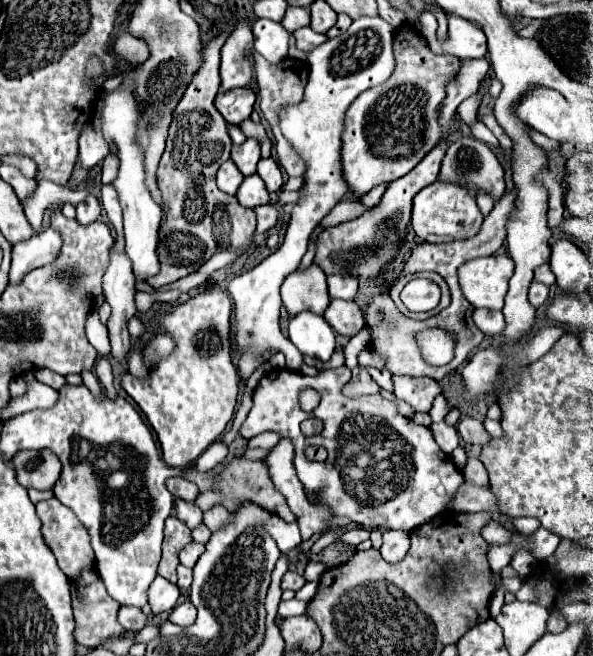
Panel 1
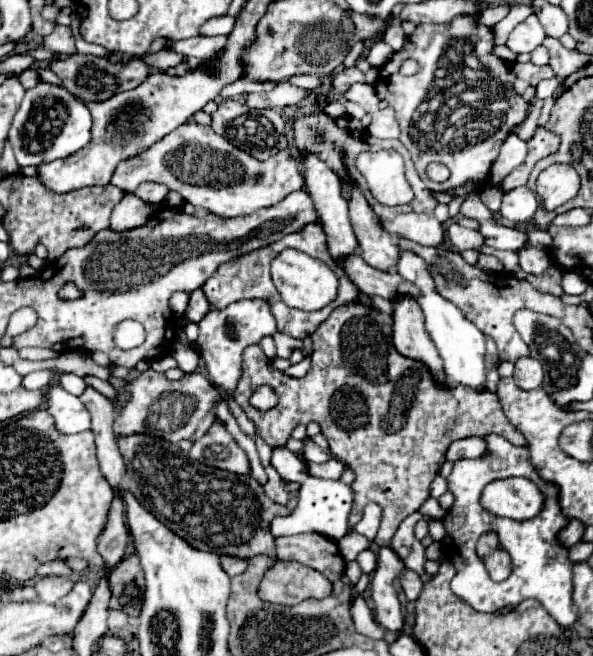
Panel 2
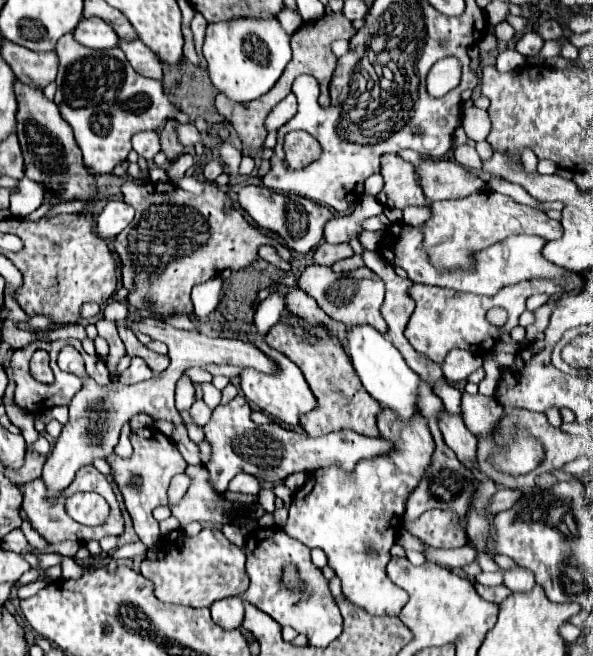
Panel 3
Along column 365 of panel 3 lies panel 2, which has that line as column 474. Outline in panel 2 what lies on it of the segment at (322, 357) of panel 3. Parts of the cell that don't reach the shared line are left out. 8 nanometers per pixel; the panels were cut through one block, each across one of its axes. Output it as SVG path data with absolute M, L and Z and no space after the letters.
M358 302L338 306L330 314L330 318L316 328L316 334L312 334L310 370L298 380L290 380L290 376L286 376L278 368L268 366L262 348L252 346L252 390L256 390L258 386L272 386L278 404L268 412L260 412L256 408L252 410L256 434L260 434L260 438L264 438L268 446L278 448L286 446L290 432L298 424L320 424L322 434L328 440L330 454L336 460L344 462L348 468L352 468L356 476L352 482L354 504L350 510L350 526L360 522L364 506L368 502L376 502L384 510L378 536L374 538L376 546L390 546L390 540L398 530L400 522L406 516L418 512L422 502L430 496L430 484L438 474L440 460L444 460L450 442L466 436L498 434L516 446L526 446L524 436L504 416L498 396L494 392L478 392L466 386L436 386L426 364L404 358L392 346L392 318L372 306L364 306Z

